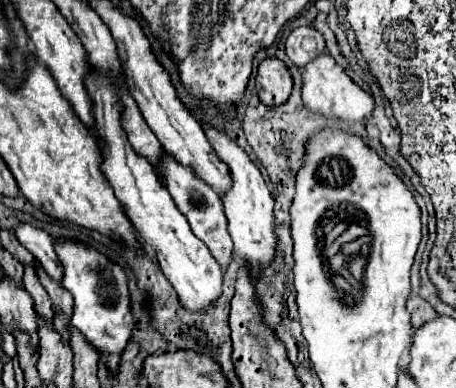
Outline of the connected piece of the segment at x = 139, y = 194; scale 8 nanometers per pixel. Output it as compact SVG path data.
M94 69L86 77L86 87L94 101L94 127L100 133L100 145L104 155L104 175L110 181L118 201L124 205L128 219L138 231L140 239L156 249L162 273L168 277L178 293L180 305L192 311L208 311L222 293L222 271L208 247L192 235L186 217L176 209L170 193L156 181L156 173L150 163L136 155L128 143L128 137L120 125L120 103L116 101L116 89Z

